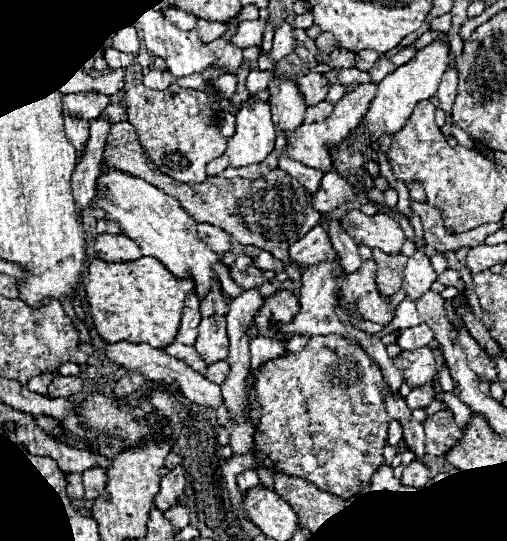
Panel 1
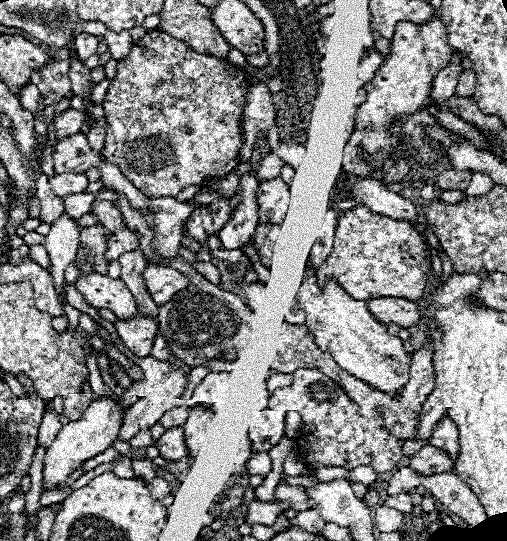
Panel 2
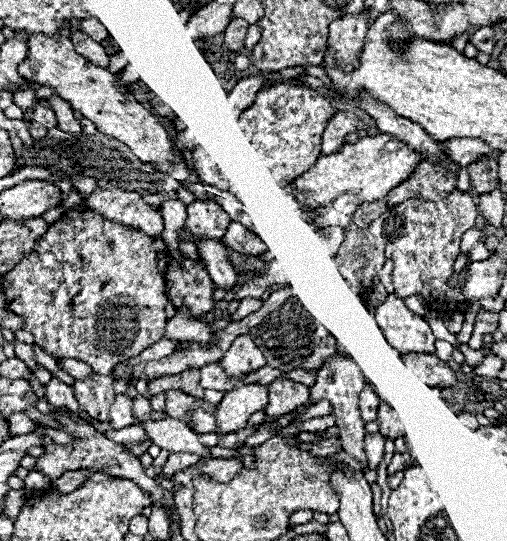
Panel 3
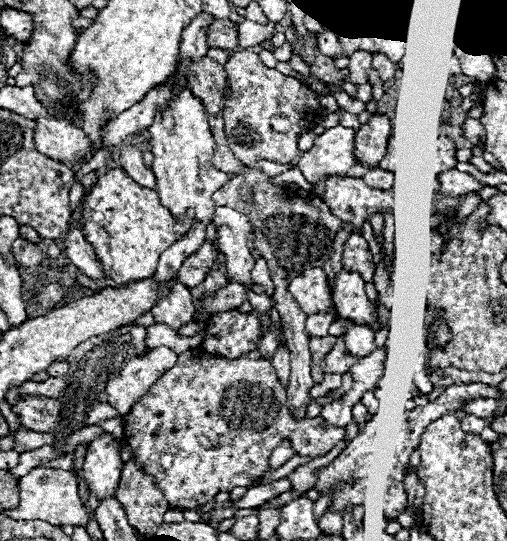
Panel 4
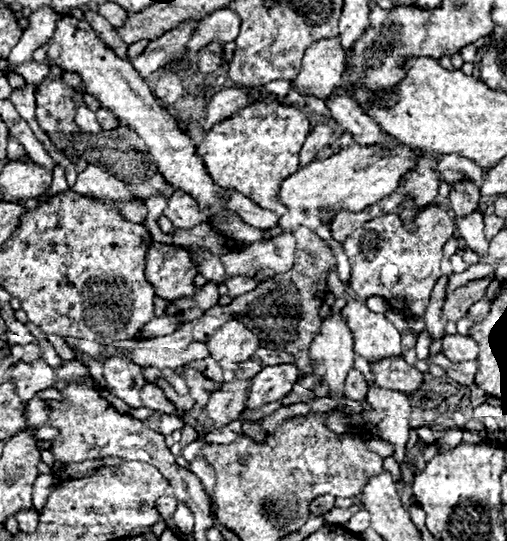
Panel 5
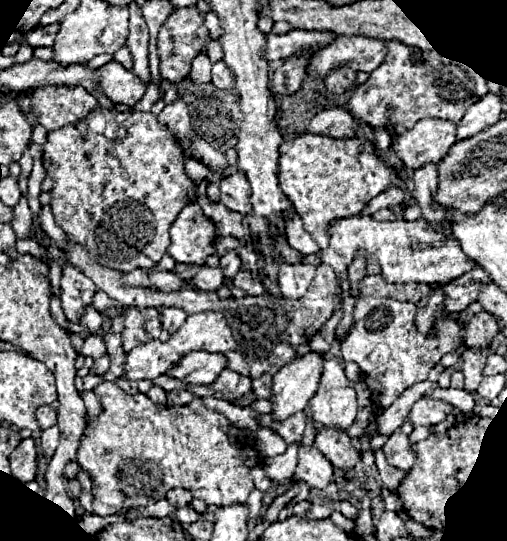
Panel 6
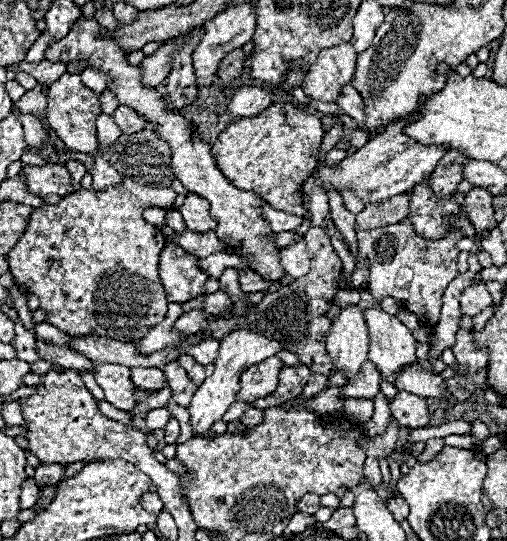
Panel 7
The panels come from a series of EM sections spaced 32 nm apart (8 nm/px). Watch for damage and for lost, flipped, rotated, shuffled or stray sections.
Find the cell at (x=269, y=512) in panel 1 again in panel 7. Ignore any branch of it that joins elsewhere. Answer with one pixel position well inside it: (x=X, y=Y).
(x=51, y=180)

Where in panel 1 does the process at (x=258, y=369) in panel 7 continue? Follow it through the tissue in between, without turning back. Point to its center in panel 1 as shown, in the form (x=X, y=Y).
(x=382, y=229)

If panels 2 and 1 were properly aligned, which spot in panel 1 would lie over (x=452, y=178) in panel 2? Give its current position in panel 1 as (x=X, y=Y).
(x=68, y=387)

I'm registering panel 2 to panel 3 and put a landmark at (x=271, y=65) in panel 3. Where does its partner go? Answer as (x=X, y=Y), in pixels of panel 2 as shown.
(x=435, y=225)

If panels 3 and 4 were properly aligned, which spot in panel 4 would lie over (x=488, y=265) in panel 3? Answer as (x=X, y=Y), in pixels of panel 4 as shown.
(x=295, y=43)

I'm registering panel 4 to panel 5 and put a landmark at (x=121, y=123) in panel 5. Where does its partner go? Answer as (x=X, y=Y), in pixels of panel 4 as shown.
(x=68, y=351)

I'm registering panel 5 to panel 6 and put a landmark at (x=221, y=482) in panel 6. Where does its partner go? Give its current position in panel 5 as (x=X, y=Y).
(x=351, y=470)

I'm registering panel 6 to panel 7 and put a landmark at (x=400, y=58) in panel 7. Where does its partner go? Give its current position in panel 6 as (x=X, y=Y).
(x=489, y=165)

